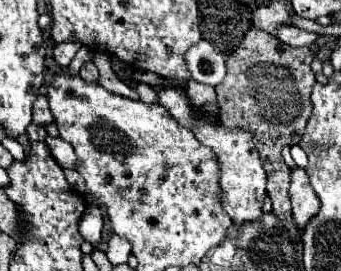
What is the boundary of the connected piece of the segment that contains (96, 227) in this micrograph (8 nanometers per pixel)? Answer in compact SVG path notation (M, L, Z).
M88 207L80 219L80 235L96 245L100 241L102 233L102 213L98 207Z

